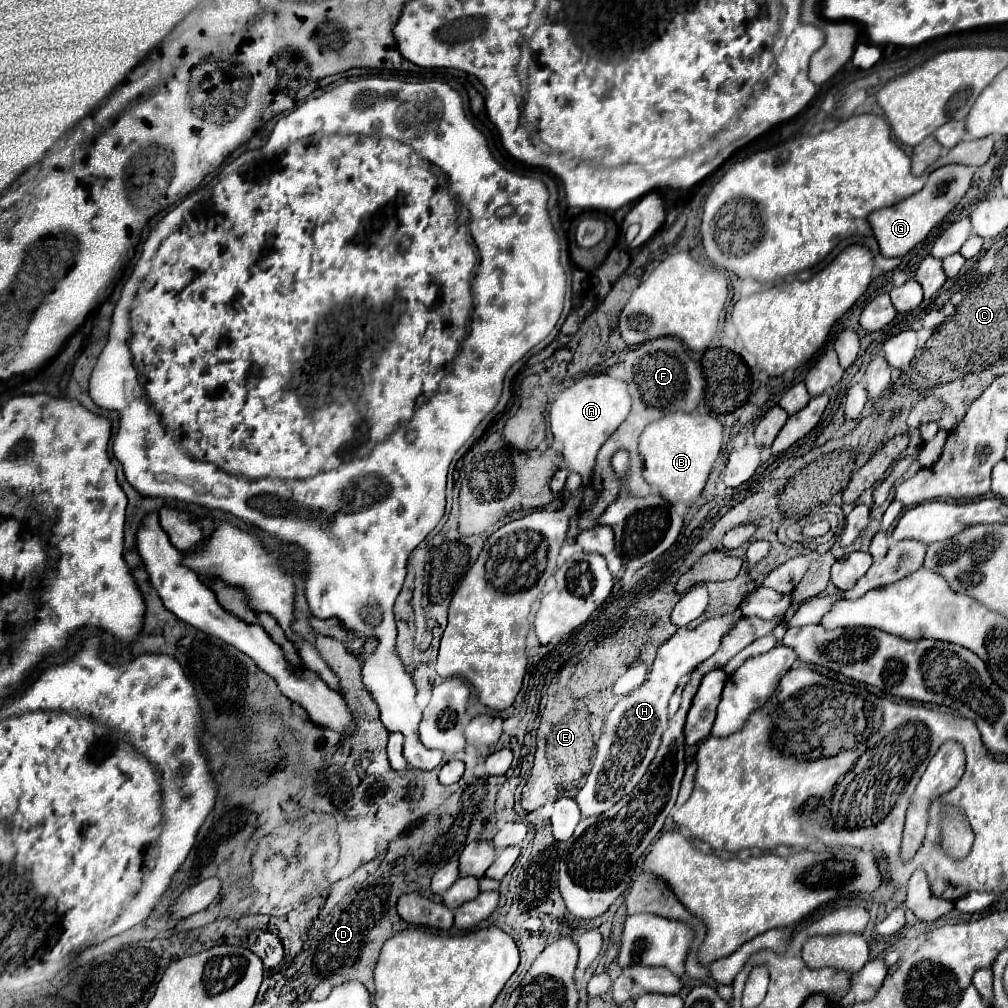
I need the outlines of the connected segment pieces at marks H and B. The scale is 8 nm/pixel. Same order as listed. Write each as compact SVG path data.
M741 609L725 615L715 615L695 629L679 629L659 647L647 681L637 691L625 695L613 707L601 727L593 769L587 777L587 783L579 789L575 797L583 817L601 815L603 811L611 809L623 795L633 791L633 787L645 775L651 759L655 757L661 733L667 729L667 703L675 693L679 681L683 677L689 677L699 663L709 659L719 649L723 635L731 631L731 627L735 627L739 619Z
M671 413L651 423L639 437L643 479L651 485L651 493L661 495L669 503L691 505L701 495L713 463L719 457L721 437L723 425L711 415Z

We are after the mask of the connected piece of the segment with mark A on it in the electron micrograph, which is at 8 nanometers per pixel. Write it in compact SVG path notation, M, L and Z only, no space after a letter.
M587 375L579 379L575 385L557 395L557 399L549 405L549 427L557 443L561 443L561 453L571 471L579 473L583 485L589 485L591 473L595 467L595 457L607 437L625 421L631 409L631 397L627 391L627 383L621 379L613 379L609 375Z

